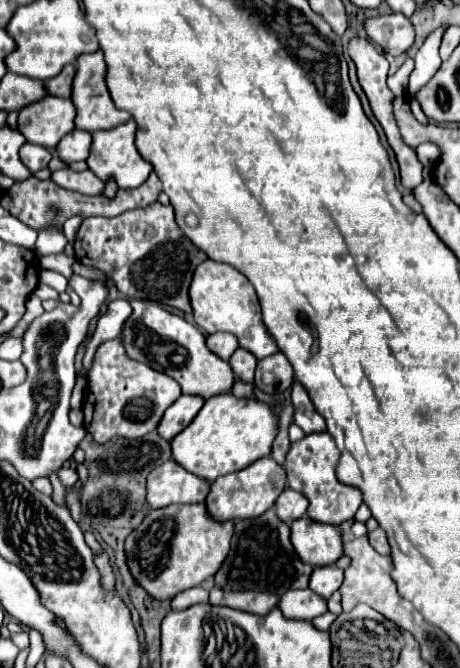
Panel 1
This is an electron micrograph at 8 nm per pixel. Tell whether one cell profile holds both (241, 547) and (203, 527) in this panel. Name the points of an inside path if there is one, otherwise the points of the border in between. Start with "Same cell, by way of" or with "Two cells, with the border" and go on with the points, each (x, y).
Two cells, with the border (214, 578), (216, 572), (218, 572), (219, 569), (221, 569), (224, 560), (228, 557), (229, 551), (231, 550), (231, 539), (234, 533), (233, 521)

